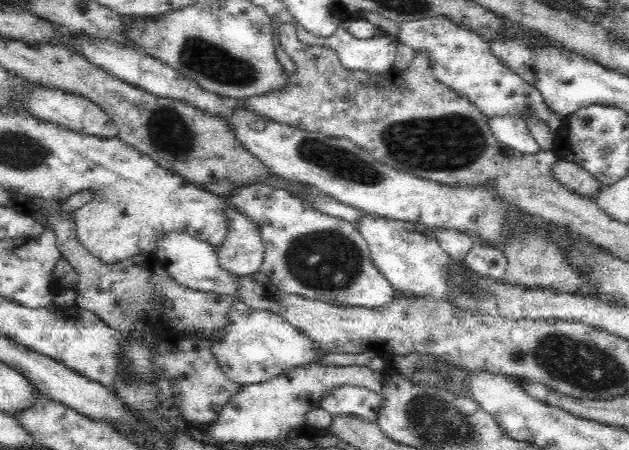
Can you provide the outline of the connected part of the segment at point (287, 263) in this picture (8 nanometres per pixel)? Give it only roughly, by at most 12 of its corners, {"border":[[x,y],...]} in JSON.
{"border":[[288,190],[225,197],[259,226],[260,271],[334,306],[396,300],[351,222]]}

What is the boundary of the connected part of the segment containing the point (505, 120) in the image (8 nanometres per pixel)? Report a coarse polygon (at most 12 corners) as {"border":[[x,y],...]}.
{"border":[[487,117],[496,141],[522,154],[540,152],[524,120]]}

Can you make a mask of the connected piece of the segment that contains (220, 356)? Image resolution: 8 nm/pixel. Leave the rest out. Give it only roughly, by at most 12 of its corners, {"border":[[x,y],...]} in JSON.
{"border":[[236,302],[214,353],[239,386],[323,354],[278,314]]}

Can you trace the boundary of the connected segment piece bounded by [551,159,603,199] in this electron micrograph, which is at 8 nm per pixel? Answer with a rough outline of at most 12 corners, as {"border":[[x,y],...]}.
{"border":[[559,159],[556,181],[581,197],[599,194],[602,183],[583,166]]}

